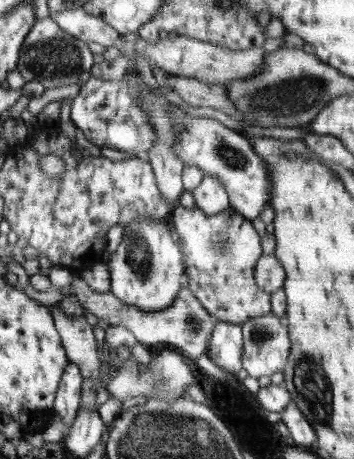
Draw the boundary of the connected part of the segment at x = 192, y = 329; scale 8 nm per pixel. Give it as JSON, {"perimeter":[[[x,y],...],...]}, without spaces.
{"perimeter":[[[79,279],[70,285],[69,290],[70,293],[66,293],[66,295],[78,298],[78,302],[85,309],[86,316],[92,317],[95,315],[98,319],[108,321],[110,326],[126,327],[137,341],[147,344],[148,347],[157,343],[165,343],[174,349],[180,348],[182,355],[188,356],[192,360],[200,358],[202,353],[208,351],[210,336],[220,323],[204,309],[204,306],[196,299],[196,296],[187,285],[182,286],[182,291],[174,300],[174,304],[154,312],[142,311],[136,306],[128,305],[114,296],[112,292],[98,293]]]}

